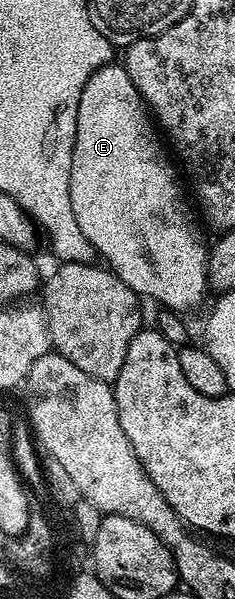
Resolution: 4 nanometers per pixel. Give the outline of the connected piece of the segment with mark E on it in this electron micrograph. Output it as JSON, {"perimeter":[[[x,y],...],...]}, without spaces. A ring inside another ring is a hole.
{"perimeter":[[[111,62],[96,70],[84,86],[84,94],[80,94],[80,106],[76,114],[76,142],[72,150],[70,175],[72,214],[76,214],[76,222],[84,238],[92,242],[110,271],[132,291],[138,293],[139,297],[146,299],[147,296],[162,304],[158,306],[163,309],[187,314],[206,300],[210,254],[208,244],[202,241],[199,221],[196,216],[194,221],[186,205],[186,196],[178,185],[178,176],[165,151],[167,149],[156,121],[136,86],[132,86],[132,78],[128,78],[126,67]]]}

